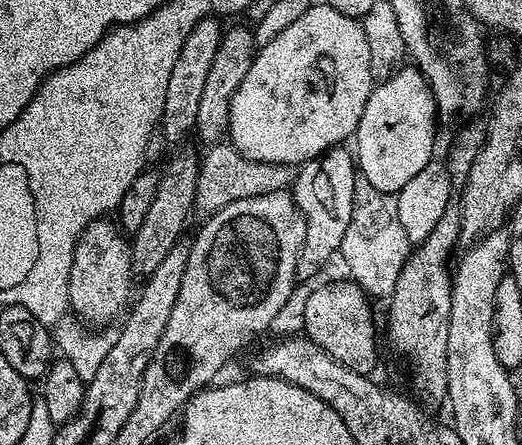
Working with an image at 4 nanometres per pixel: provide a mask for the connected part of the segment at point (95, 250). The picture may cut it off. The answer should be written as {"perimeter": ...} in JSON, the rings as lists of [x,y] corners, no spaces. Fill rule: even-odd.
{"perimeter":[[[98,219],[91,222],[82,231],[73,252],[69,280],[69,309],[77,312],[78,314],[74,314],[89,327],[109,327],[117,316],[120,318],[130,304],[129,288],[132,287],[133,281],[135,282],[129,250],[130,238],[112,220],[110,221]]]}

